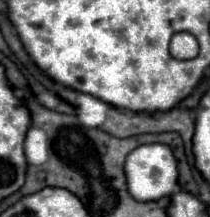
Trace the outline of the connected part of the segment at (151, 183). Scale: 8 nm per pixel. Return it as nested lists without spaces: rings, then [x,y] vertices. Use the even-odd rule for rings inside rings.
[[[153,143],[133,149],[125,159],[129,193],[137,201],[157,201],[173,193],[179,169],[169,145]]]

